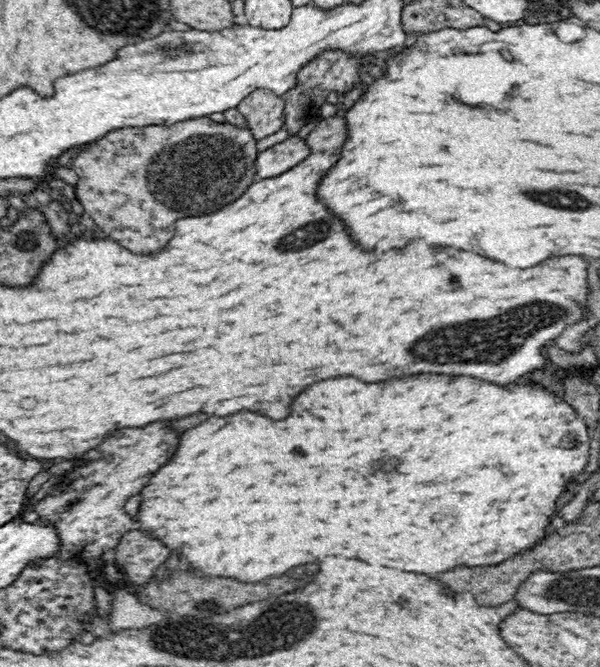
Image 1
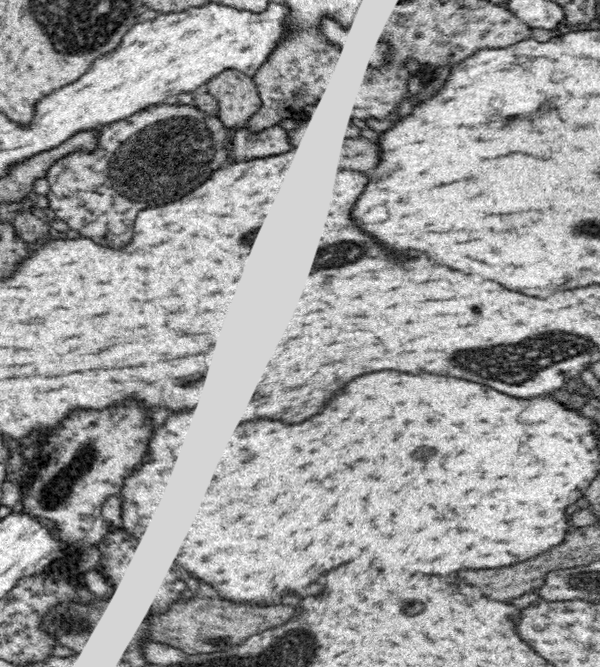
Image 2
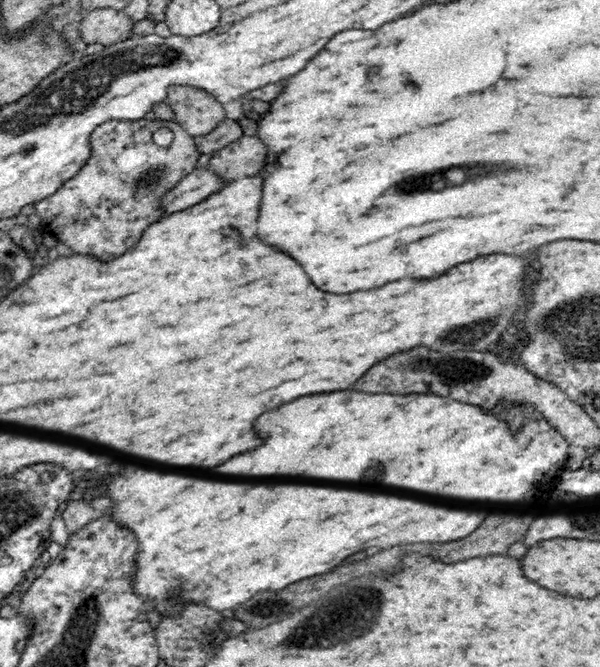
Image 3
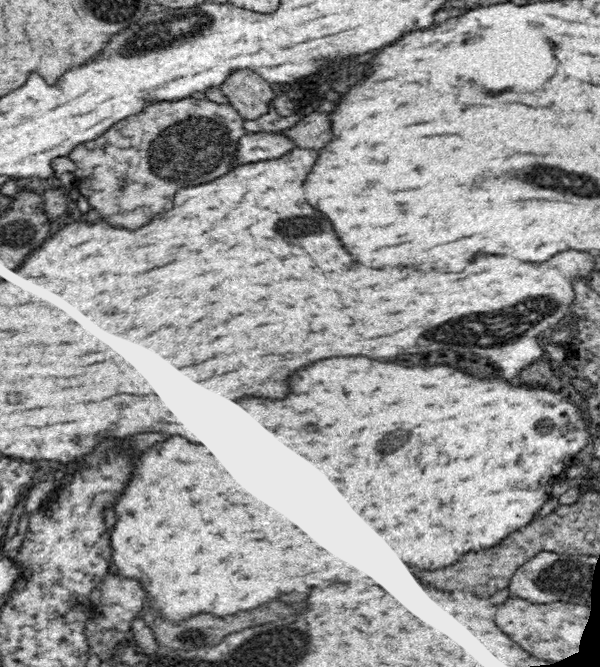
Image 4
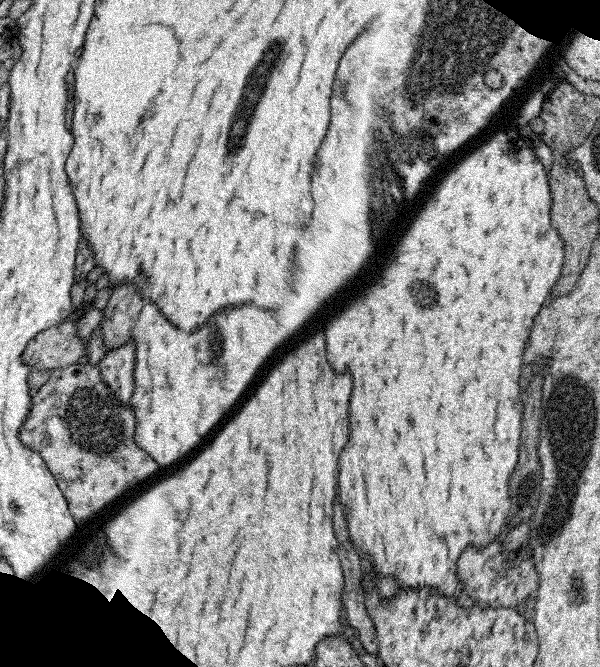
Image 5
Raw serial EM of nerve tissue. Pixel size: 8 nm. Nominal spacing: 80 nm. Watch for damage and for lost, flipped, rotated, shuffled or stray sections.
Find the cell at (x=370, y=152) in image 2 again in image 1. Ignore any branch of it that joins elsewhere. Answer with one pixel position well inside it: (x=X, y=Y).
(x=330, y=134)

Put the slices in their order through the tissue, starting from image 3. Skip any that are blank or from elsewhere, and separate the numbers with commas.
3, 5, 4, 1, 2

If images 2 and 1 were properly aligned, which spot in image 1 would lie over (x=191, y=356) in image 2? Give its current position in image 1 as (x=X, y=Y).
(x=238, y=361)

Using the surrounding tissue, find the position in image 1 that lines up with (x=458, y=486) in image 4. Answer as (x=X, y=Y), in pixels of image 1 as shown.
(x=445, y=504)

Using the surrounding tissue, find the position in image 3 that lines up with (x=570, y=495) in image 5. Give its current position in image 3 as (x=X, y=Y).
(x=277, y=651)

